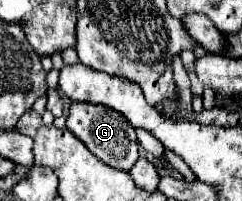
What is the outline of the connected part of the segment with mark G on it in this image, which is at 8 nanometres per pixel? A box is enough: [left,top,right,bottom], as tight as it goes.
[67,103,139,171]

